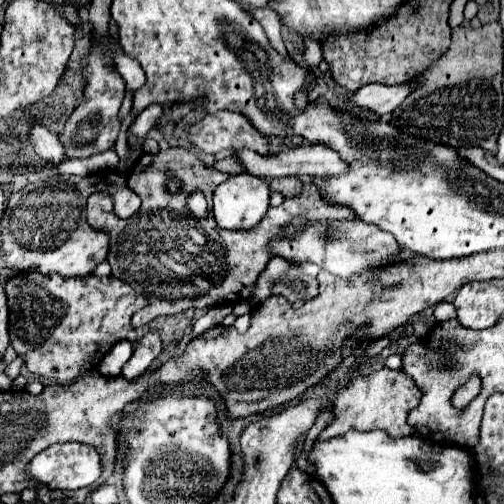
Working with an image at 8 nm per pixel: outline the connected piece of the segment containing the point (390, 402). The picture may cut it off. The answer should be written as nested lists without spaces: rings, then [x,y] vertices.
[[[379,369],[369,375],[353,375],[353,381],[349,381],[339,393],[335,395],[333,405],[337,407],[337,417],[335,421],[319,435],[319,439],[329,439],[337,437],[345,431],[387,431],[391,437],[407,437],[407,435],[417,435],[415,427],[407,423],[407,413],[419,405],[421,399],[421,389],[415,385],[411,377],[405,377],[403,369]]]

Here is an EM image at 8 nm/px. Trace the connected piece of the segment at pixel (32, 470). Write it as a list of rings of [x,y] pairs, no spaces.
[[[57,443],[41,453],[37,453],[25,467],[25,473],[31,481],[45,485],[49,489],[63,489],[73,491],[87,485],[93,485],[101,475],[101,461],[97,451],[91,445],[77,445],[77,443]]]

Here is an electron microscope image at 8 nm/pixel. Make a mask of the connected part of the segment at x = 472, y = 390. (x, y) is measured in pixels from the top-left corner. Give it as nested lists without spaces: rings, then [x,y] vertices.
[[[471,375],[455,393],[453,393],[453,405],[457,409],[465,409],[469,405],[469,401],[473,401],[473,397],[477,397],[477,393],[481,391],[481,379],[477,375]]]

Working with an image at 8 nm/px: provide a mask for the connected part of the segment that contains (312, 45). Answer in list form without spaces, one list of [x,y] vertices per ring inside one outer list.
[[[305,39],[305,47],[307,47],[307,51],[305,51],[305,63],[307,63],[309,67],[319,65],[319,63],[323,61],[323,51],[321,51],[321,45],[319,45],[317,41]]]

